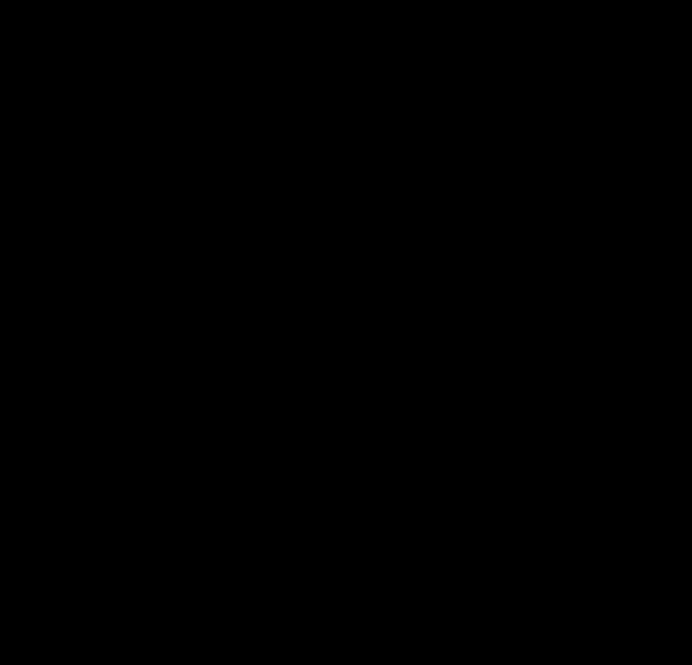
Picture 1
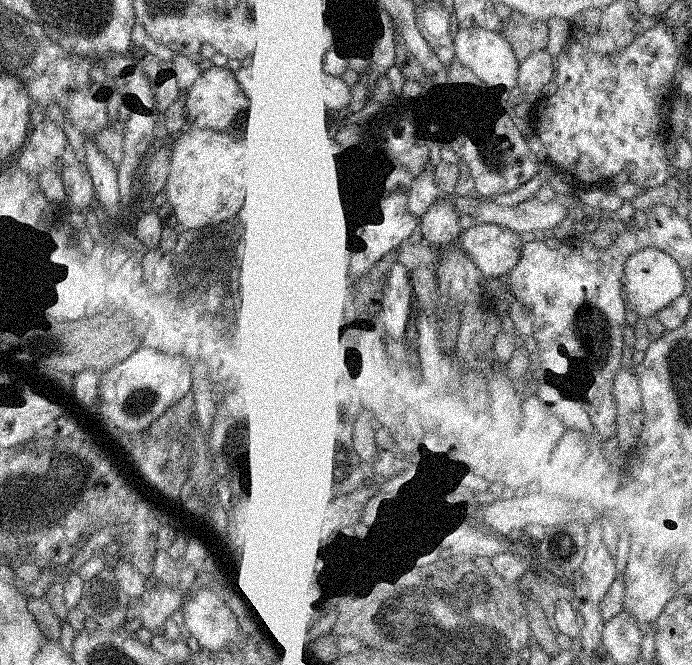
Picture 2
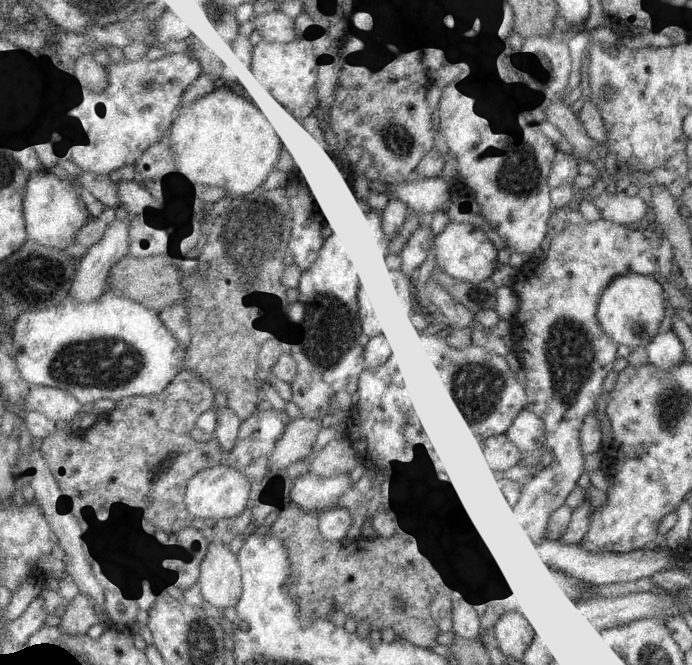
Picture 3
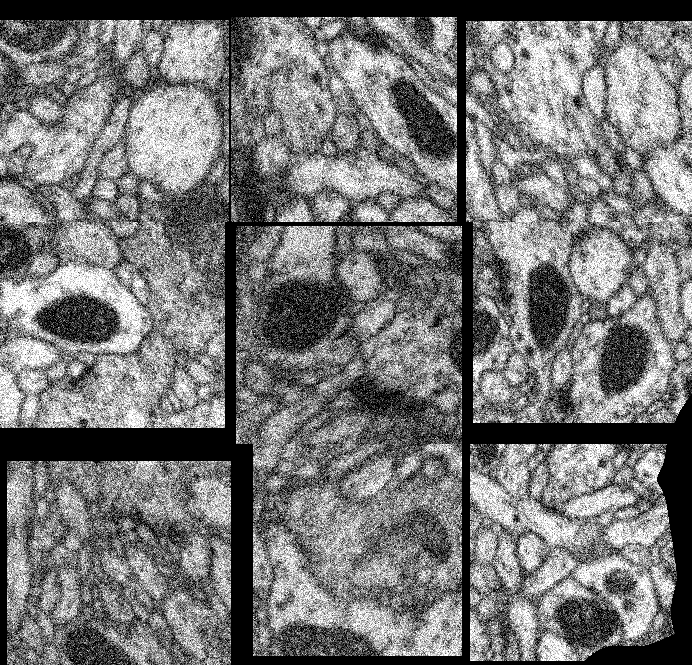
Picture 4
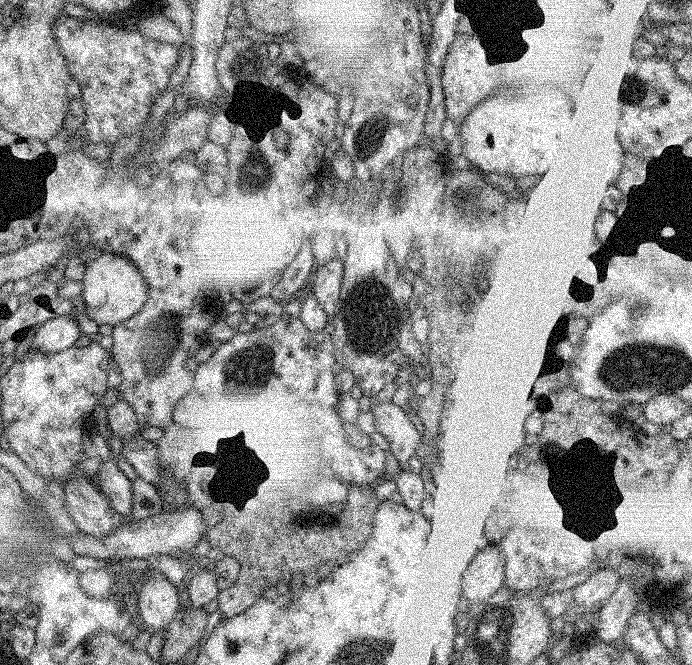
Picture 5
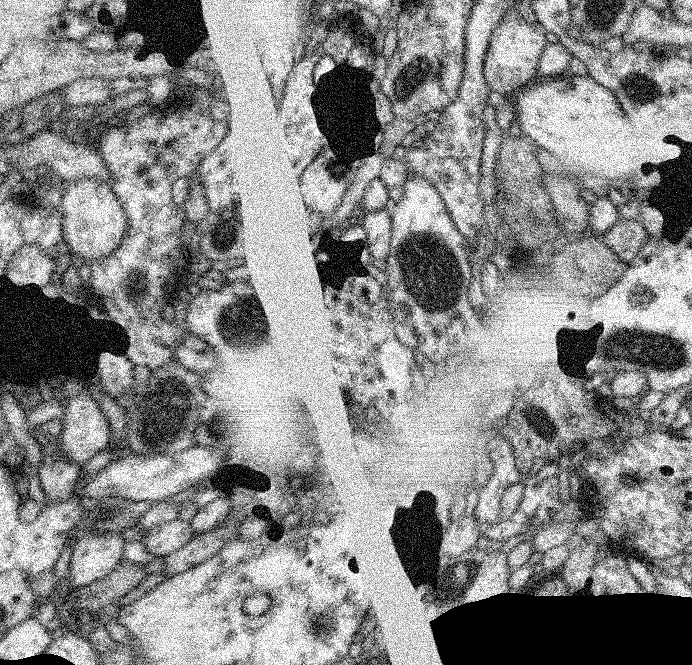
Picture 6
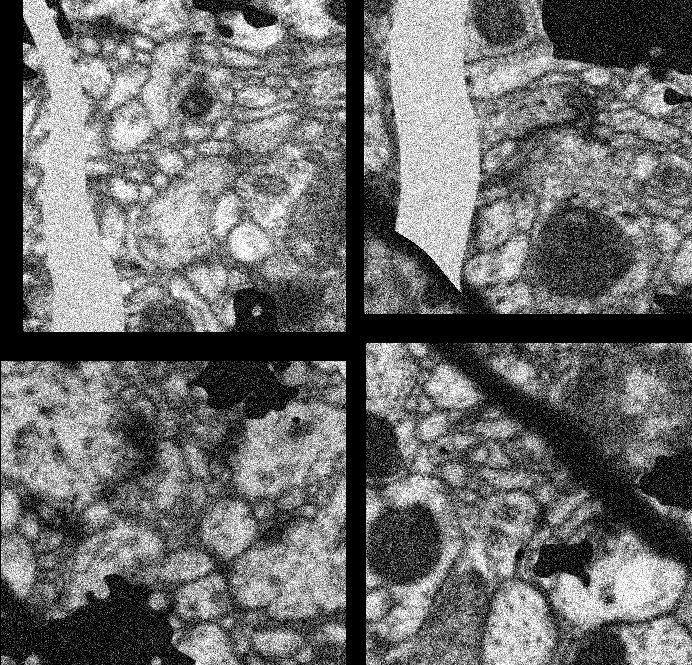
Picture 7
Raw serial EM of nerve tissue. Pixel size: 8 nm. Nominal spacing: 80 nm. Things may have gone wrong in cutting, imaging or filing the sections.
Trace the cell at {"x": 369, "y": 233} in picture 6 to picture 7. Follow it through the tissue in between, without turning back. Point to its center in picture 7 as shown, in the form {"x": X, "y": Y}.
{"x": 277, "y": 641}

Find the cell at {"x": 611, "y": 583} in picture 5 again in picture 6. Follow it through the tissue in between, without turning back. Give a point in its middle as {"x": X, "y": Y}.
{"x": 556, "y": 534}

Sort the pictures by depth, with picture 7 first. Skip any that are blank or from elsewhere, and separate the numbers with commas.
7, 2, 4, 3, 5, 6

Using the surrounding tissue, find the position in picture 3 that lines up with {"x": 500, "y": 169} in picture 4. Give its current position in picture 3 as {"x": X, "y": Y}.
{"x": 559, "y": 190}

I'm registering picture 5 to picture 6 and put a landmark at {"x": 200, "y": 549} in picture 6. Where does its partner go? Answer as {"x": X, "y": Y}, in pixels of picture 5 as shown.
{"x": 229, "y": 602}

